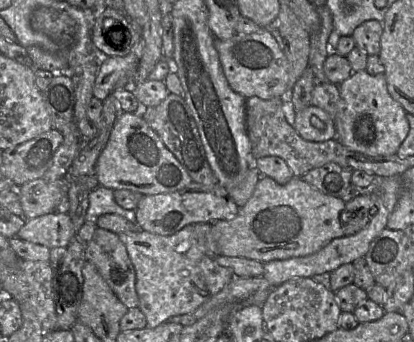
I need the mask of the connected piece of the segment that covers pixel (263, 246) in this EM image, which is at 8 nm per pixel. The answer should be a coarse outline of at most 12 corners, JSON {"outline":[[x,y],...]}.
{"outline":[[261,176],[219,254],[267,263],[345,236],[340,197]]}

